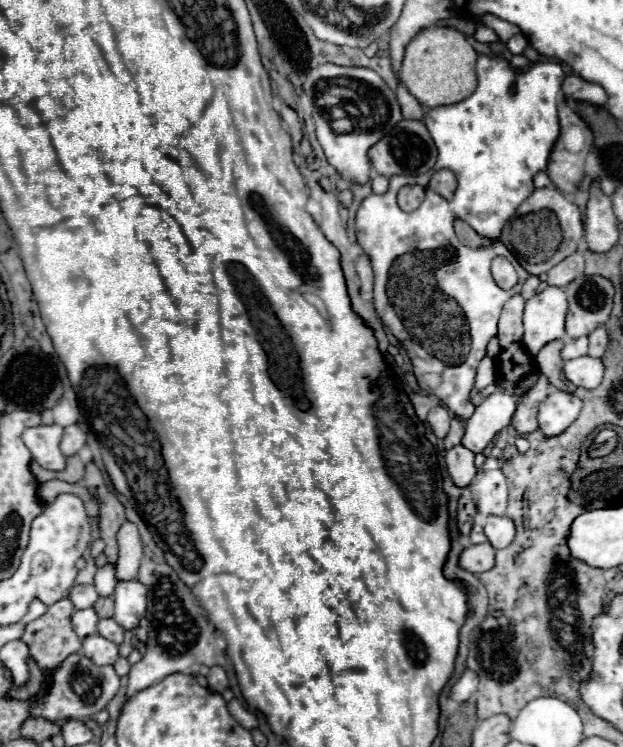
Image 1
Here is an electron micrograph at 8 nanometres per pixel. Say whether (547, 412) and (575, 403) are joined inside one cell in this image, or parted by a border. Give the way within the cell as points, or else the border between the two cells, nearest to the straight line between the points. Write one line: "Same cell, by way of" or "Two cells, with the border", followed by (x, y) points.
Same cell, by way of (553, 418), (570, 412)

